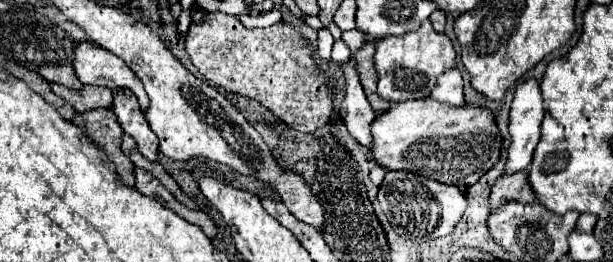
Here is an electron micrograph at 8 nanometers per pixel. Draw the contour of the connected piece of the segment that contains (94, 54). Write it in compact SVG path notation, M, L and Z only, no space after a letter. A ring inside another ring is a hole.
M78 42L74 70L82 84L90 86L106 86L106 88L128 88L136 94L142 112L146 112L146 106L150 106L150 100L146 96L146 90L138 76L114 54L108 50L102 50L100 46L92 46L88 42Z

